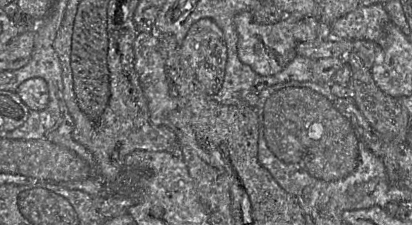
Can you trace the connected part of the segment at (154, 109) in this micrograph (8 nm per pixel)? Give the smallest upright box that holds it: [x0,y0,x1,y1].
[133,32,179,126]

